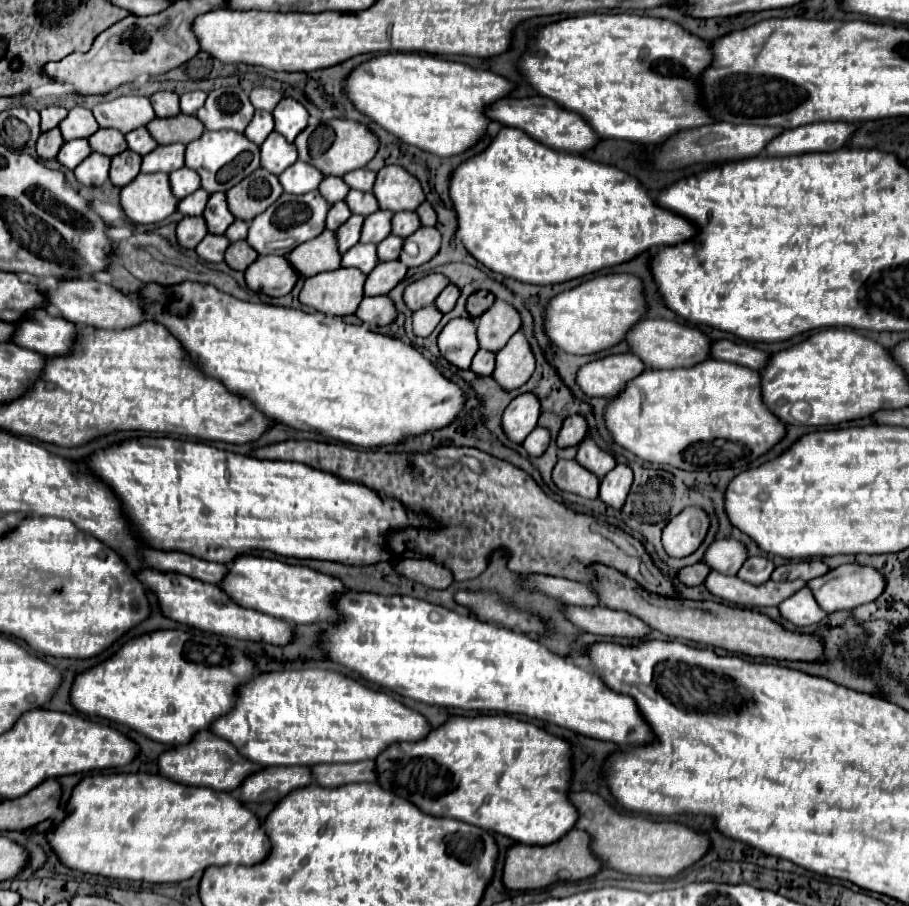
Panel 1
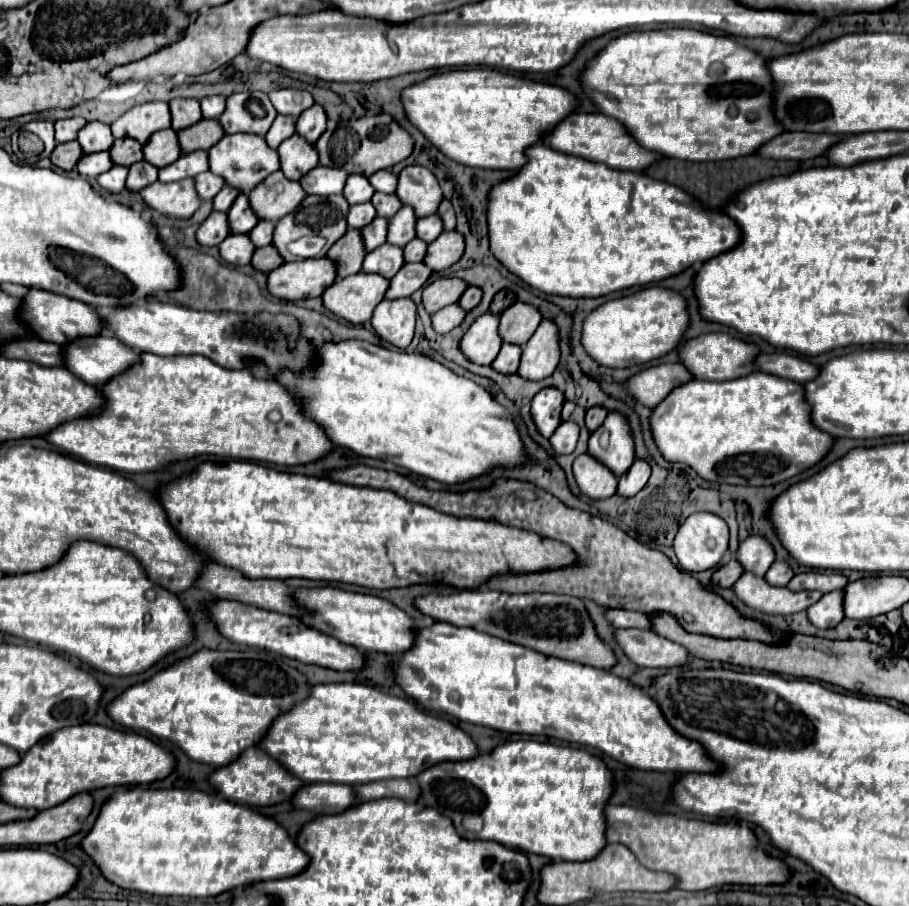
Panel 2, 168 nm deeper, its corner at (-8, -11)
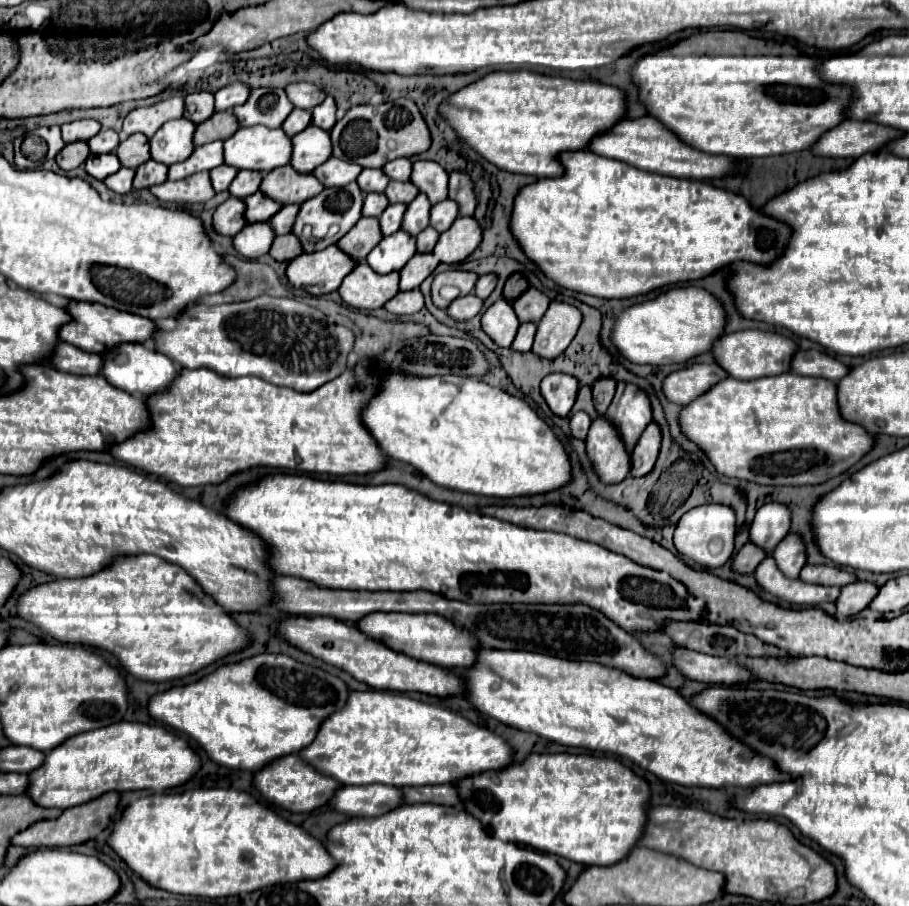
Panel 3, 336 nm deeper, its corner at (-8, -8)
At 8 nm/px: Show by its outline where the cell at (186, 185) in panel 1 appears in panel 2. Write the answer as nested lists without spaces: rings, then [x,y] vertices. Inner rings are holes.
[[[211,171],[199,173],[195,177],[195,187],[197,187],[197,195],[201,197],[201,201],[211,201],[221,189],[223,189],[225,181],[217,175],[213,175]]]

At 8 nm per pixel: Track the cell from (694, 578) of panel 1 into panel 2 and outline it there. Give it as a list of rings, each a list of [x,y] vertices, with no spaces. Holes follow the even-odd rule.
[[[733,559],[733,561],[729,561],[729,563],[723,565],[723,567],[719,567],[719,569],[713,573],[711,583],[727,589],[727,587],[731,587],[731,585],[739,579],[741,573],[743,573],[743,567]]]

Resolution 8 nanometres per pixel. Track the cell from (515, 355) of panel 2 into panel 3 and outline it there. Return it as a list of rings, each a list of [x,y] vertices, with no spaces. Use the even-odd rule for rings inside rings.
[[[531,322],[521,324],[521,328],[519,328],[519,332],[517,332],[511,348],[517,350],[517,352],[529,352],[531,346],[533,346],[535,332],[537,332],[537,324],[531,324]]]

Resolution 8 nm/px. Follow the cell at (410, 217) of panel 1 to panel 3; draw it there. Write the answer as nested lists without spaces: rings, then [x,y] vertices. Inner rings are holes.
[[[447,198],[431,208],[431,226],[437,232],[445,232],[447,228],[451,228],[457,216],[459,216],[459,206]]]

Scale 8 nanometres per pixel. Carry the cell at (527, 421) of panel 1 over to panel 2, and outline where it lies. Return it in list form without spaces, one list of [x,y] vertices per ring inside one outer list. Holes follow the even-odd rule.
[[[547,387],[547,389],[539,391],[535,395],[535,399],[531,401],[531,417],[533,417],[533,423],[535,423],[537,431],[545,439],[551,437],[551,433],[561,423],[559,415],[561,415],[563,403],[565,403],[563,393],[557,391],[557,389],[553,389],[553,387]]]

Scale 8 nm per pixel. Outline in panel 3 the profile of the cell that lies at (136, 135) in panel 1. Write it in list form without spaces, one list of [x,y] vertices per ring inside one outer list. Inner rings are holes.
[[[177,118],[163,124],[163,128],[159,128],[159,132],[149,140],[151,158],[167,166],[187,160],[195,148],[193,146],[195,128],[197,124],[193,124],[187,118]]]

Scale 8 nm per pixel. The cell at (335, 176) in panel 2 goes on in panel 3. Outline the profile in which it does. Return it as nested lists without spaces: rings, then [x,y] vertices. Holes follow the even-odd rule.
[[[329,158],[325,164],[317,166],[313,170],[313,174],[317,176],[319,182],[323,182],[323,186],[327,188],[341,188],[353,180],[357,180],[357,176],[361,174],[363,168],[359,168],[359,164],[351,164],[339,158]]]

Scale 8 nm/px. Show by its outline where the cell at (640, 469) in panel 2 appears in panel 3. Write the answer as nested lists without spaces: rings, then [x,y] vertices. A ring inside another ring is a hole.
[[[651,422],[643,430],[637,446],[631,452],[631,476],[649,474],[651,468],[655,466],[659,448],[661,448],[661,430],[655,422]]]

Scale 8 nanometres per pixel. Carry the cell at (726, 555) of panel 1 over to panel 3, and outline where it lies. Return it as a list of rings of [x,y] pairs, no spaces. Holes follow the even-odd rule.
[[[769,502],[755,514],[755,520],[751,524],[751,542],[767,552],[773,552],[775,546],[787,536],[789,526],[791,510],[785,504]]]

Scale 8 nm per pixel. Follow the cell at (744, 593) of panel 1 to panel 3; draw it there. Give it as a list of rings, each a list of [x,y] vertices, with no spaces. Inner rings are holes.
[[[769,556],[759,564],[755,570],[757,582],[771,592],[773,596],[793,602],[793,604],[805,604],[805,606],[817,606],[823,602],[835,602],[839,598],[841,588],[839,586],[819,586],[803,582],[801,578],[787,578],[775,564],[775,560]]]

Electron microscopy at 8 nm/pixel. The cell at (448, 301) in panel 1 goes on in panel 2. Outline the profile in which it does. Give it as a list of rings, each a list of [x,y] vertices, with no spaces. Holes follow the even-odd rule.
[[[467,287],[467,291],[465,291],[463,297],[459,299],[459,305],[461,305],[465,311],[471,311],[479,301],[481,301],[481,289],[479,289],[479,287]]]

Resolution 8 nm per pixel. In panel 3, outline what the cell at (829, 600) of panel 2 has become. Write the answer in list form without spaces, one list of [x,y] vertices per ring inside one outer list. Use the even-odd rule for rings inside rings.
[[[853,582],[841,588],[841,596],[837,600],[837,618],[849,618],[859,614],[861,610],[871,604],[875,598],[875,592],[879,592],[879,586],[873,582]]]

